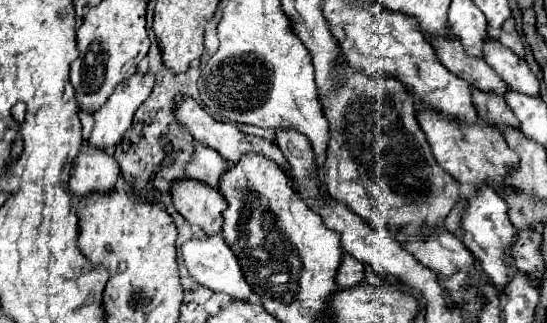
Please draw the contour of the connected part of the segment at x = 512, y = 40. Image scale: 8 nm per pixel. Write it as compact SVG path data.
M508 18L502 28L500 28L500 38L498 38L504 46L508 46L510 50L514 50L518 56L524 56L524 44L520 42L520 36L516 32L516 24L514 18Z

